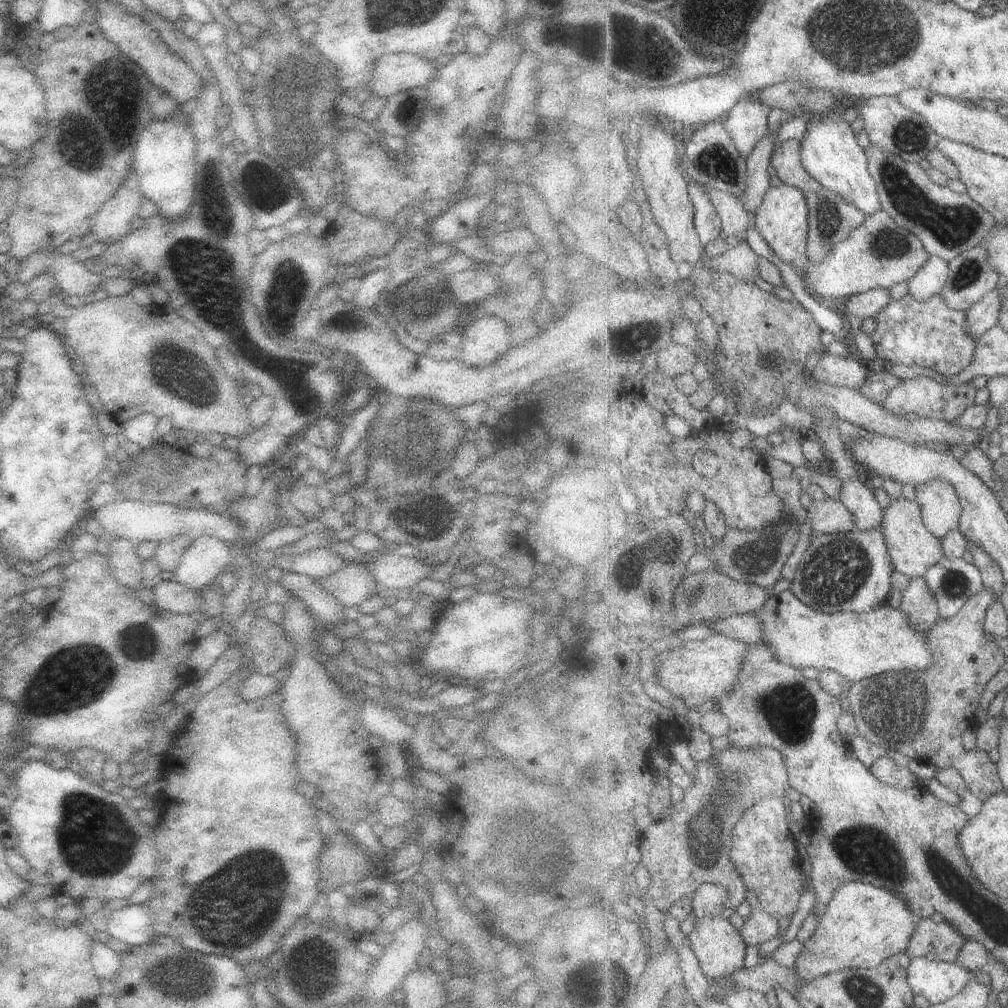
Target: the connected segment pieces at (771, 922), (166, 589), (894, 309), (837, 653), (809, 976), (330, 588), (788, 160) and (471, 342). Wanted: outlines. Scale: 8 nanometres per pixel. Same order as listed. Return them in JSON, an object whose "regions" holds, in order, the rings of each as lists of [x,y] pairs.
{"regions":[[[[762,908],[753,910],[749,917],[745,917],[746,922],[741,933],[749,945],[760,946],[772,938],[776,938],[782,930],[780,922],[775,916]]],[[[175,578],[162,581],[153,588],[154,605],[173,613],[192,614],[200,611],[202,596],[194,589],[182,586]]],[[[910,294],[892,302],[881,310],[876,317],[877,330],[872,336],[872,344],[876,348],[879,360],[888,360],[893,365],[924,366],[931,368],[946,377],[953,377],[966,370],[975,361],[975,352],[979,348],[978,339],[967,333],[968,313],[952,308],[942,296],[936,295],[921,301]]],[[[792,588],[784,591],[779,595],[772,595],[770,600],[763,606],[761,610],[757,612],[759,619],[763,622],[764,625],[764,638],[765,643],[771,647],[775,652],[774,656],[777,659],[780,659],[780,662],[788,663],[794,665],[795,667],[814,667],[820,672],[825,671],[826,669],[832,669],[833,671],[838,671],[840,674],[843,674],[846,679],[850,679],[853,683],[857,683],[863,680],[866,680],[870,677],[875,677],[884,673],[895,673],[909,670],[926,670],[928,667],[931,667],[931,664],[935,661],[933,657],[933,652],[931,651],[931,646],[927,641],[928,633],[918,630],[916,627],[911,625],[911,619],[908,614],[904,612],[901,608],[897,609],[893,607],[890,603],[884,603],[883,605],[877,606],[874,610],[865,613],[857,613],[854,611],[846,611],[841,613],[825,613],[822,610],[814,608],[805,603],[793,590]]],[[[852,881],[841,886],[832,899],[826,914],[818,922],[817,929],[807,943],[807,950],[794,967],[799,974],[799,982],[806,985],[818,977],[839,973],[846,969],[872,969],[898,953],[903,953],[916,932],[920,918],[916,916],[906,899],[898,893],[872,886],[862,881]]],[[[348,564],[334,574],[315,580],[328,594],[336,597],[345,607],[357,607],[370,595],[383,591],[374,576],[362,564]]],[[[788,139],[778,143],[771,164],[776,168],[779,178],[784,183],[803,190],[809,197],[824,186],[808,172],[803,161],[801,143],[800,139]]],[[[484,316],[464,329],[460,360],[469,367],[484,368],[502,358],[512,348],[508,324],[502,318]]]]}

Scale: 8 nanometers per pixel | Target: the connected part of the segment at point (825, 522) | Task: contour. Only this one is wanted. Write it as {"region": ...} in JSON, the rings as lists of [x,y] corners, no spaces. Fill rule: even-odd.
{"region":[[[840,500],[815,501],[810,508],[813,532],[847,533],[857,530],[856,515]]]}

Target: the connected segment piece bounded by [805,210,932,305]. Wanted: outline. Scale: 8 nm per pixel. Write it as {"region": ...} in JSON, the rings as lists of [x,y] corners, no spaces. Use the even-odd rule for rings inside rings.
{"region":[[[882,210],[869,216],[866,224],[862,224],[844,242],[833,247],[828,258],[823,259],[822,266],[812,262],[808,272],[810,285],[805,283],[806,290],[820,300],[821,296],[834,298],[833,304],[841,305],[857,294],[872,289],[891,289],[900,282],[910,282],[928,264],[931,256],[931,251],[917,234],[900,226],[896,218]]]}

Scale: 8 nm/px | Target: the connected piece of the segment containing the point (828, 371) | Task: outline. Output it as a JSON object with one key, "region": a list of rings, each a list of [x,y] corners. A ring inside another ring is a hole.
{"region":[[[825,352],[813,375],[818,381],[860,390],[870,378],[872,371],[873,365],[857,355],[847,359]]]}

